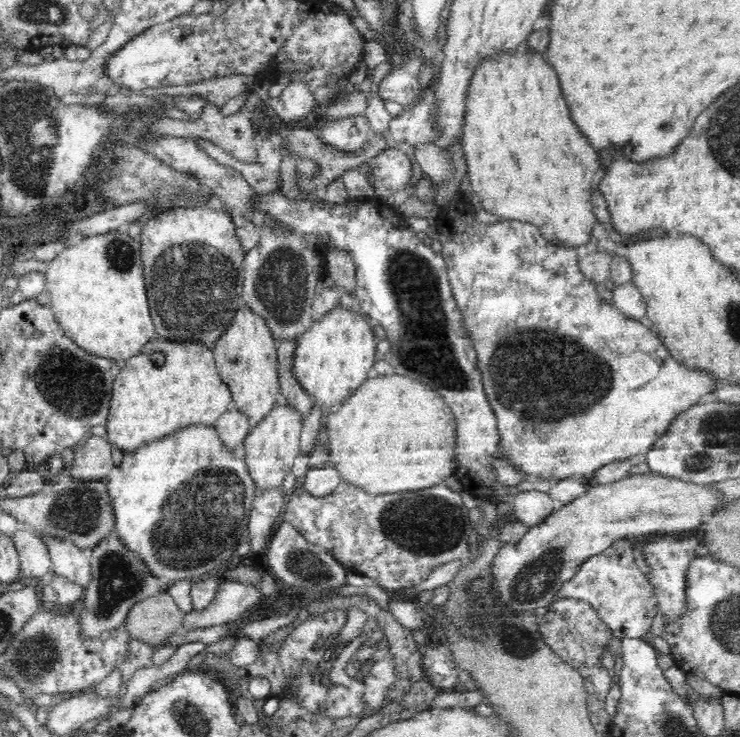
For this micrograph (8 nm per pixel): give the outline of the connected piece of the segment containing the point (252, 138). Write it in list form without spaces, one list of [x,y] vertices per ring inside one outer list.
[[[252,91],[246,106],[236,114],[226,116],[220,108],[212,103],[207,103],[202,113],[188,120],[180,120],[174,118],[158,118],[156,121],[149,122],[144,128],[147,132],[158,132],[161,135],[170,137],[182,137],[187,139],[204,138],[211,140],[216,146],[222,148],[226,154],[230,154],[238,160],[238,162],[246,162],[246,164],[257,164],[258,156],[258,129],[252,124],[252,112],[258,104],[260,104],[260,96],[256,91]]]

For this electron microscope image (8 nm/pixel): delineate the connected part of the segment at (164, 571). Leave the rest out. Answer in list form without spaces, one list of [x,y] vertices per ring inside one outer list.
[[[192,424],[192,426],[186,426],[186,428],[176,431],[174,434],[150,441],[140,448],[133,450],[131,453],[124,452],[123,461],[108,474],[109,492],[111,493],[111,498],[114,500],[114,515],[116,515],[115,532],[122,537],[122,541],[132,551],[136,551],[140,557],[146,559],[146,563],[148,563],[154,575],[163,578],[169,583],[190,577],[197,579],[201,574],[226,567],[228,561],[234,560],[236,548],[238,548],[238,544],[241,543],[243,537],[247,534],[247,524],[249,523],[252,506],[255,502],[257,486],[255,486],[250,471],[248,471],[248,463],[244,460],[242,451],[230,449],[222,441],[220,435],[215,425]]]

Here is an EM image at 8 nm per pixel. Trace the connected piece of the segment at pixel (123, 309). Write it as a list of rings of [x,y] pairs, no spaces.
[[[118,229],[94,236],[85,236],[84,240],[74,238],[71,244],[47,264],[44,272],[44,300],[52,307],[64,334],[79,348],[96,356],[110,358],[121,368],[130,356],[136,356],[142,350],[142,346],[156,336],[156,328],[148,310],[140,246],[140,237],[132,238],[130,234],[120,232]]]

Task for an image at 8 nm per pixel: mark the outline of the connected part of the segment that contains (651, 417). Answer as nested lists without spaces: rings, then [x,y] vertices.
[[[458,189],[444,204],[439,207],[439,215],[436,221],[436,230],[439,232],[439,240],[442,244],[441,254],[447,264],[447,273],[454,291],[454,299],[464,315],[464,323],[468,324],[470,337],[476,342],[483,375],[483,384],[490,399],[490,405],[496,414],[499,432],[500,445],[506,453],[507,461],[514,469],[524,472],[531,480],[546,479],[551,482],[560,479],[583,477],[587,480],[590,475],[601,466],[610,462],[621,461],[632,458],[636,454],[646,455],[653,447],[653,444],[666,432],[677,420],[682,412],[692,408],[694,404],[712,398],[712,394],[722,385],[724,380],[719,380],[710,370],[698,370],[698,368],[687,368],[683,362],[672,357],[670,350],[656,332],[646,328],[639,320],[626,318],[616,305],[608,304],[598,293],[596,283],[587,280],[580,270],[580,258],[584,253],[581,247],[574,245],[561,245],[552,243],[546,239],[542,229],[538,225],[522,222],[507,221],[502,225],[484,224],[478,220],[478,214],[484,212],[480,197],[474,192],[473,195],[464,197],[466,194]]]

